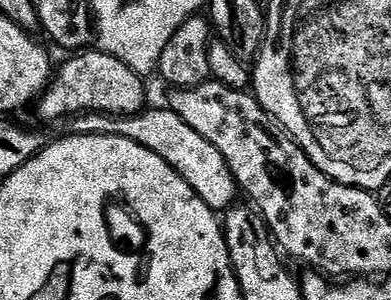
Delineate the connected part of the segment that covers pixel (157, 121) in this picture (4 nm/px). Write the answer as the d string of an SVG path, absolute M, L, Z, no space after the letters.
M144 107L139 113L125 117L114 117L108 113L76 113L69 121L70 132L76 137L113 135L129 139L153 151L153 155L161 155L161 159L165 159L165 163L169 163L169 167L173 167L173 171L177 171L177 175L181 175L181 179L185 179L185 183L193 187L196 195L210 209L226 211L232 208L237 201L235 196L240 196L241 190L235 181L233 171L229 171L225 155L221 155L221 151L217 151L217 147L213 147L209 139L197 135L197 131L193 131L193 127L189 127L189 123L185 123L185 119L181 119L181 115L177 115L170 107L151 108Z

